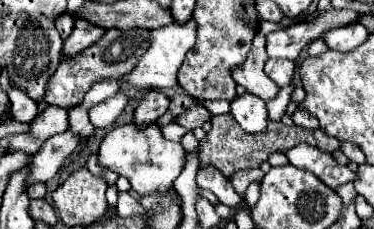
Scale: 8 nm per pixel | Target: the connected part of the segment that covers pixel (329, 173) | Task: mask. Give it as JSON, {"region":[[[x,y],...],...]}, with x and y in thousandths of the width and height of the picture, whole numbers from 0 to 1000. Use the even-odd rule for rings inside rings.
{"region":[[[799,624],[794,642],[773,651],[762,677],[778,721],[842,755],[885,825],[949,782],[949,755],[933,729],[906,721],[880,668],[869,668],[848,642],[832,642],[821,624]]]}

